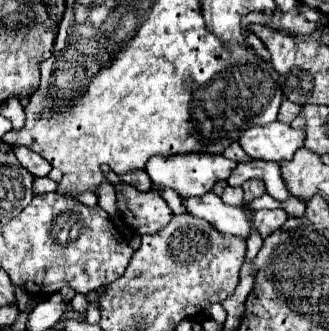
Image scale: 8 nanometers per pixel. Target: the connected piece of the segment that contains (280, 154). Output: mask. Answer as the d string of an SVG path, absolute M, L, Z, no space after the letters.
M271 122L267 126L253 126L241 136L241 148L255 160L281 162L303 146L305 132L295 130L283 122Z

